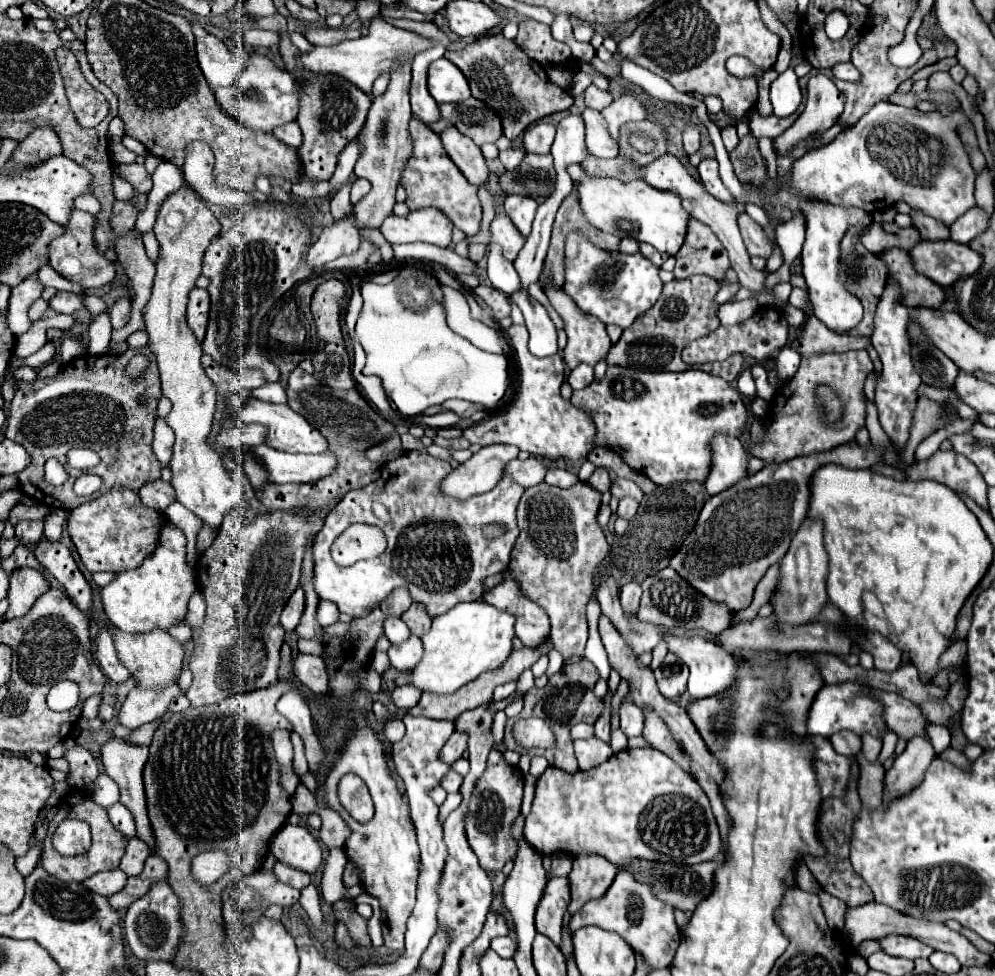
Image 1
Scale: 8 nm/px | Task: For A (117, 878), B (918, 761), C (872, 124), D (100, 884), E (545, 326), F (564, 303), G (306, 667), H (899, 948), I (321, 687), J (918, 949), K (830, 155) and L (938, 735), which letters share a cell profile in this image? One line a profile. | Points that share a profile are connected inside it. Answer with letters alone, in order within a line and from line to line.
A D
B
C K
E
F
G I
H J
L

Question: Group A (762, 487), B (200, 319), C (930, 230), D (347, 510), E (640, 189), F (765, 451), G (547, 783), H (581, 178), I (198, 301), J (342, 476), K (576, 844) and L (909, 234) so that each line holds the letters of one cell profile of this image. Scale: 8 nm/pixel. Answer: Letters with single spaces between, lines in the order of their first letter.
A
B I
C
D
E H
F
G K
J
L

